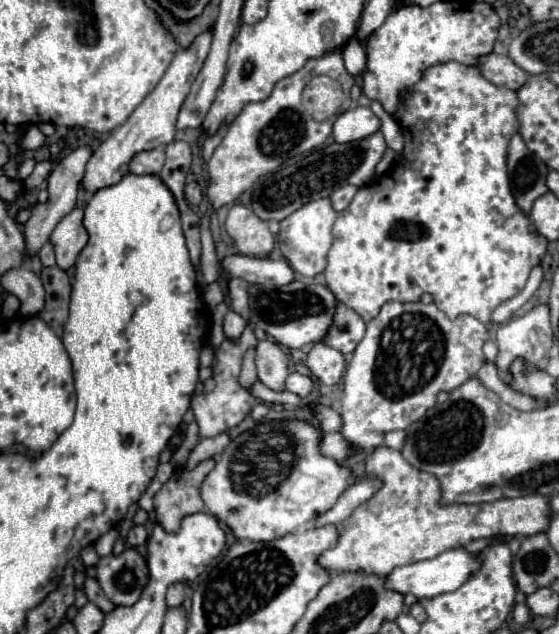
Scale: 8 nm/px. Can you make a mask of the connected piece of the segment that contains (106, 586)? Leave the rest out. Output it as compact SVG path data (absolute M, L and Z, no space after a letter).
M126 548L122 554L102 556L96 564L98 584L116 606L132 606L148 582L144 556L136 548Z

